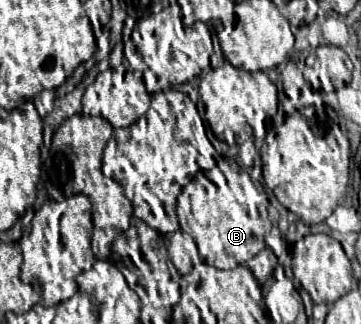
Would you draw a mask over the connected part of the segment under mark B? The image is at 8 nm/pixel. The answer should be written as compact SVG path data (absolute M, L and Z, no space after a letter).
M226 157L220 158L217 166L210 171L199 171L197 177L183 187L183 193L177 197L177 217L181 231L193 237L205 263L217 269L235 269L265 249L263 217L269 221L269 233L272 223L268 213L268 197L260 190L246 171Z

